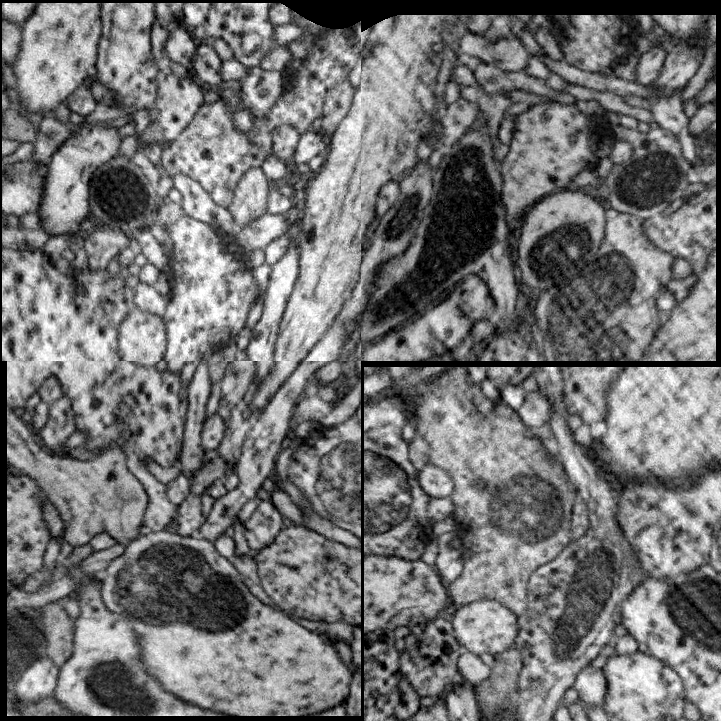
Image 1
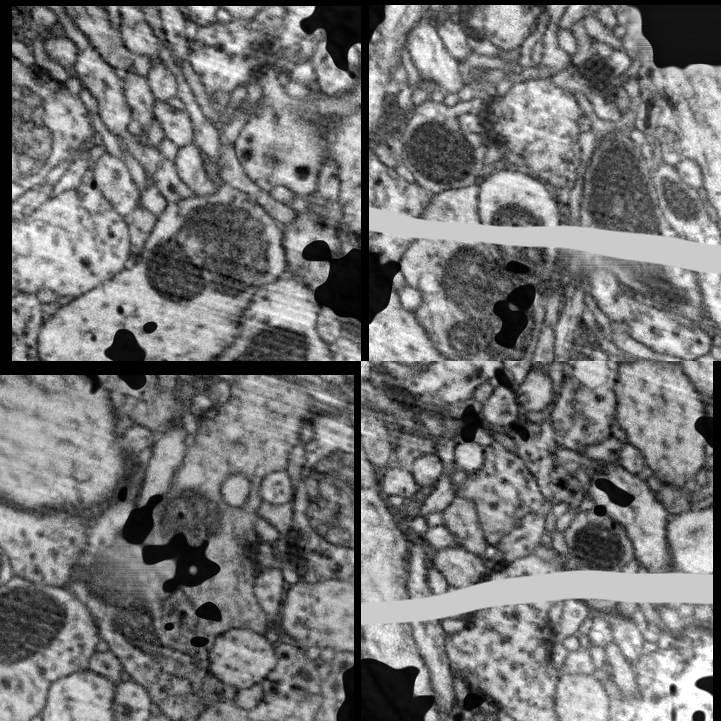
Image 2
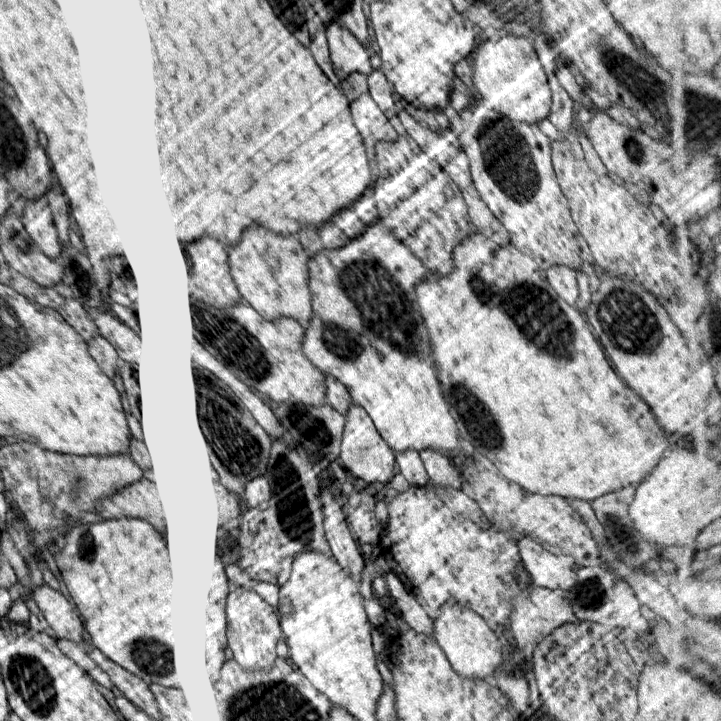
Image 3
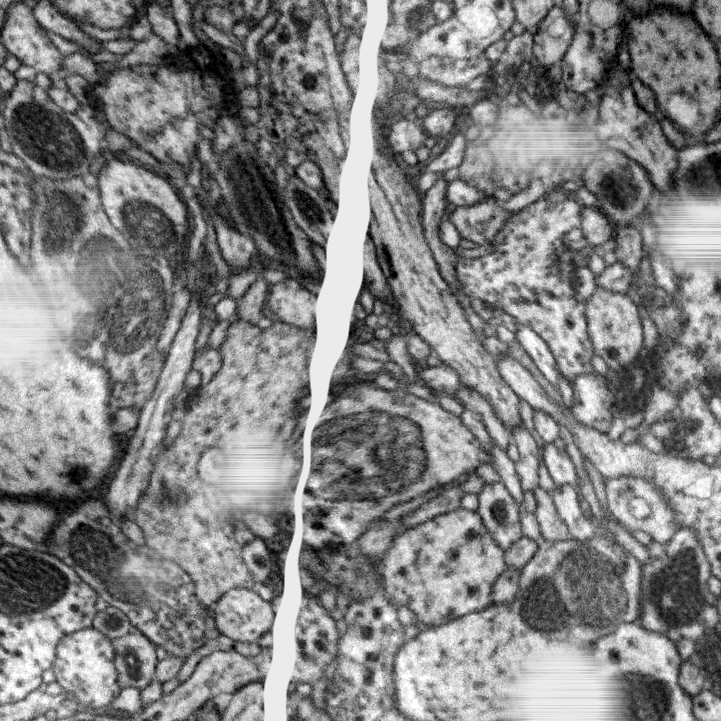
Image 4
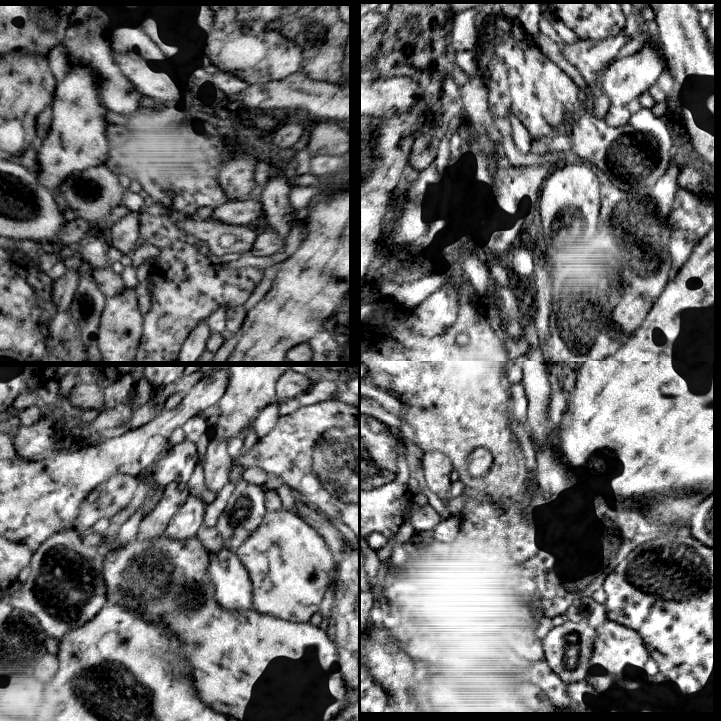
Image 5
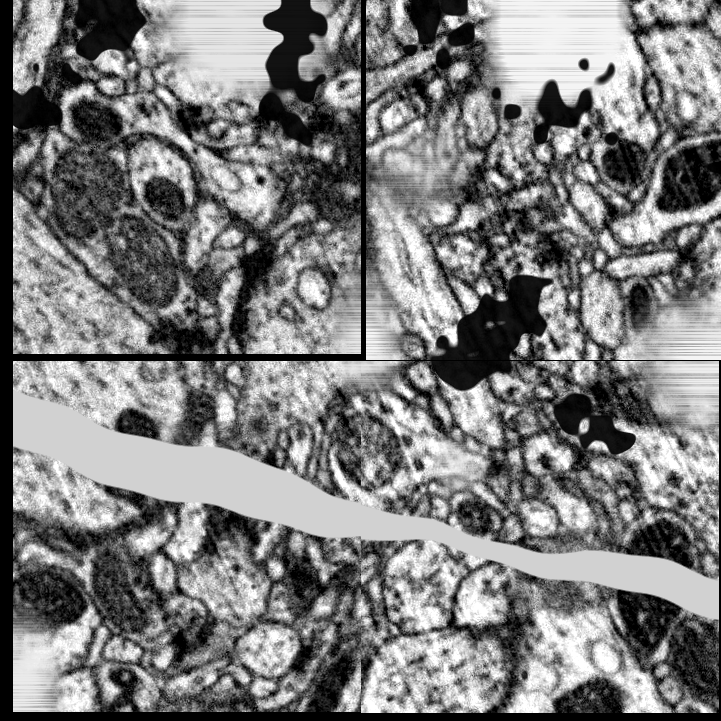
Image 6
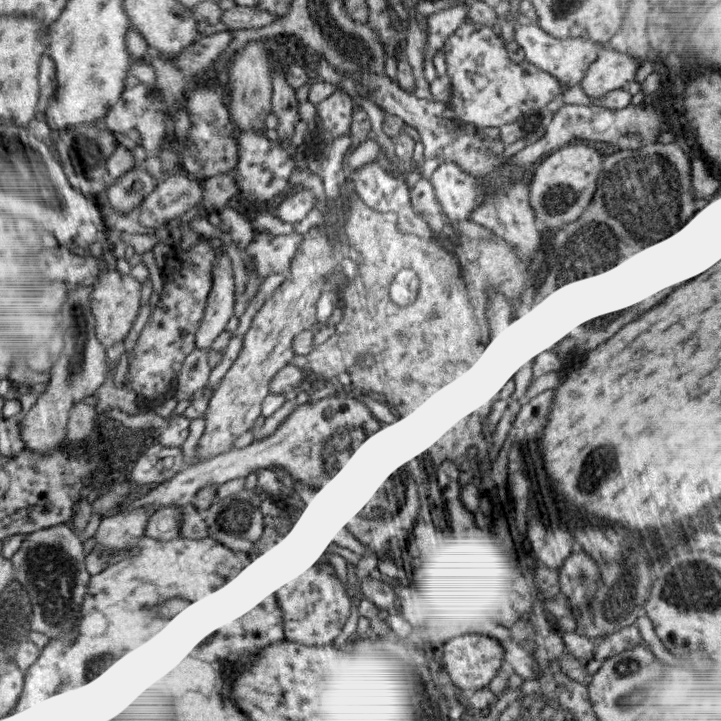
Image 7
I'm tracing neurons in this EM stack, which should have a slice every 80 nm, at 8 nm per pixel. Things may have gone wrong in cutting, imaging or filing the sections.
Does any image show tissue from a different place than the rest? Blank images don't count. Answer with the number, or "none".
3

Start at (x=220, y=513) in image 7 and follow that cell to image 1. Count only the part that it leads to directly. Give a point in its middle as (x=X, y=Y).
(x=261, y=531)

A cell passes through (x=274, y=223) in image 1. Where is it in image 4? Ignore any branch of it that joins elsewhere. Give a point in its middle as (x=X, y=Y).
(x=464, y=220)

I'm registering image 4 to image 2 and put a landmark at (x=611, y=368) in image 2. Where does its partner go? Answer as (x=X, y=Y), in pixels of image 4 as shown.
(x=622, y=10)

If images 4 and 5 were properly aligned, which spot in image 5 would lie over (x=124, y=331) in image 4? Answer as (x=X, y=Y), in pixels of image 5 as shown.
(x=584, y=338)

